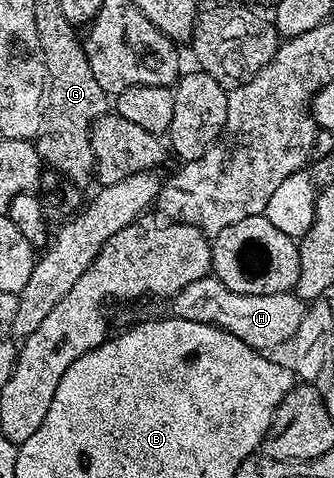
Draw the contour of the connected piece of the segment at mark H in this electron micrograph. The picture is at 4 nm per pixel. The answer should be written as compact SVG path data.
M216 276L200 278L195 280L195 284L187 284L187 288L173 295L171 305L172 317L218 326L219 329L239 336L239 340L262 352L273 352L269 350L291 341L292 338L294 341L298 337L307 307L293 292L263 296L231 292L231 288L227 288L227 284L220 282Z

